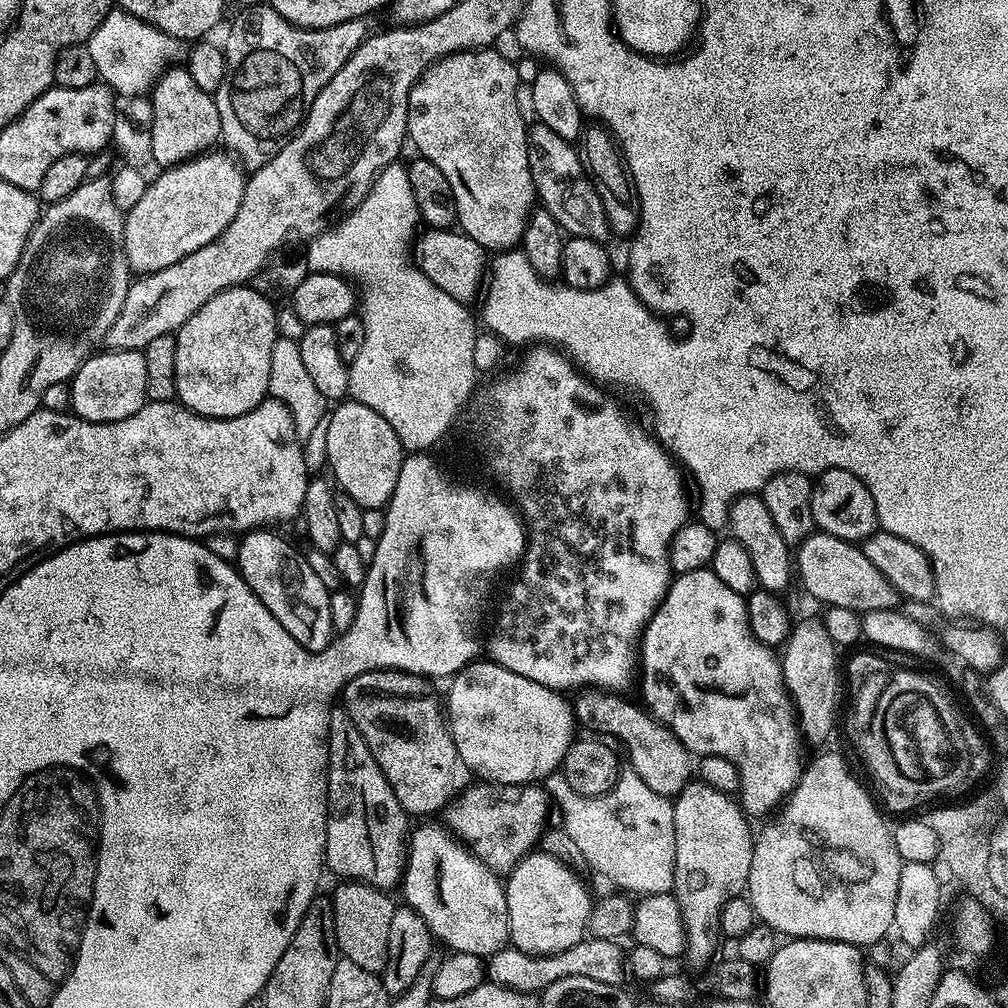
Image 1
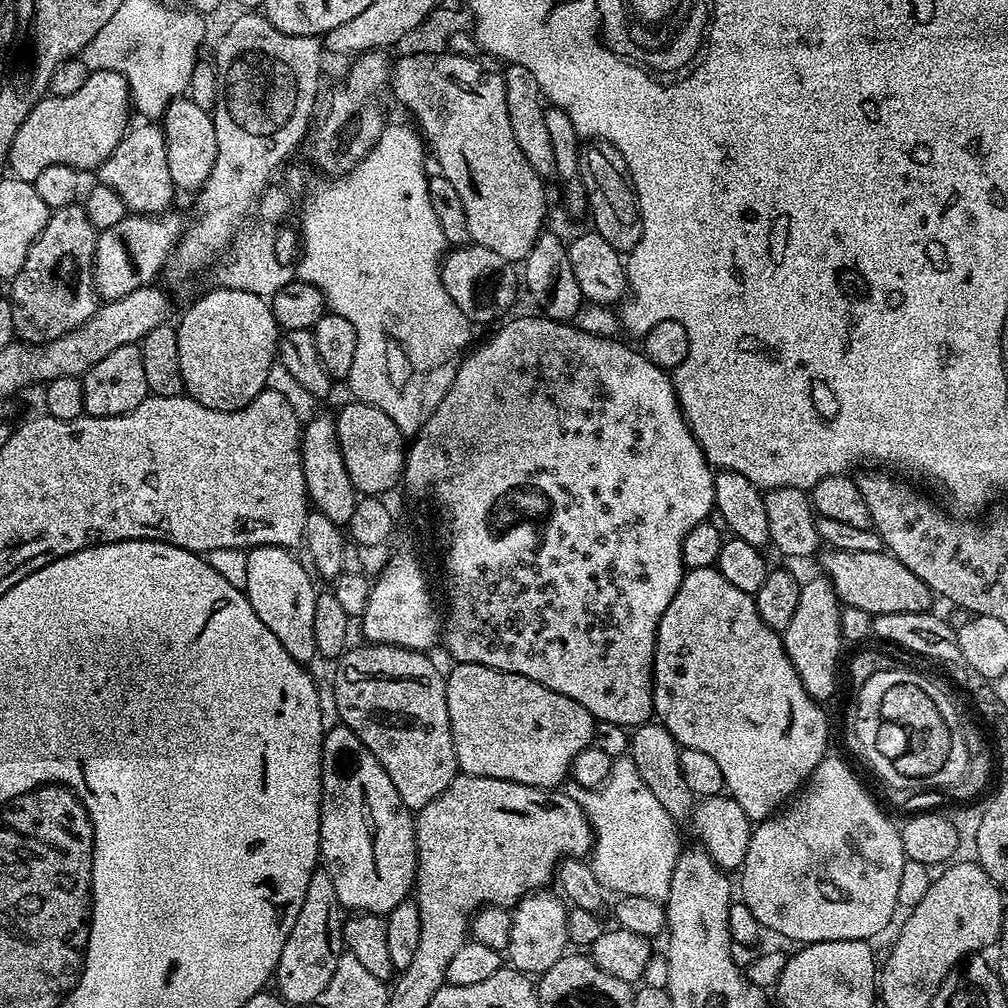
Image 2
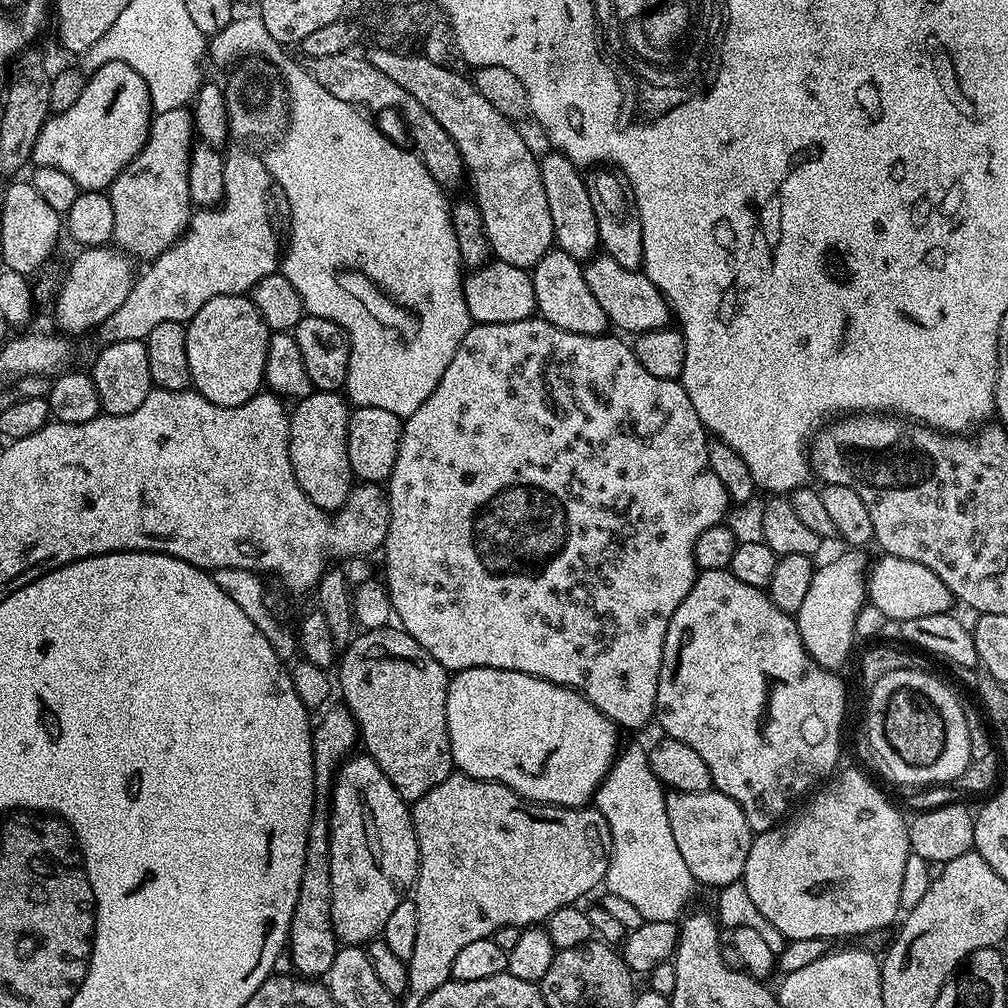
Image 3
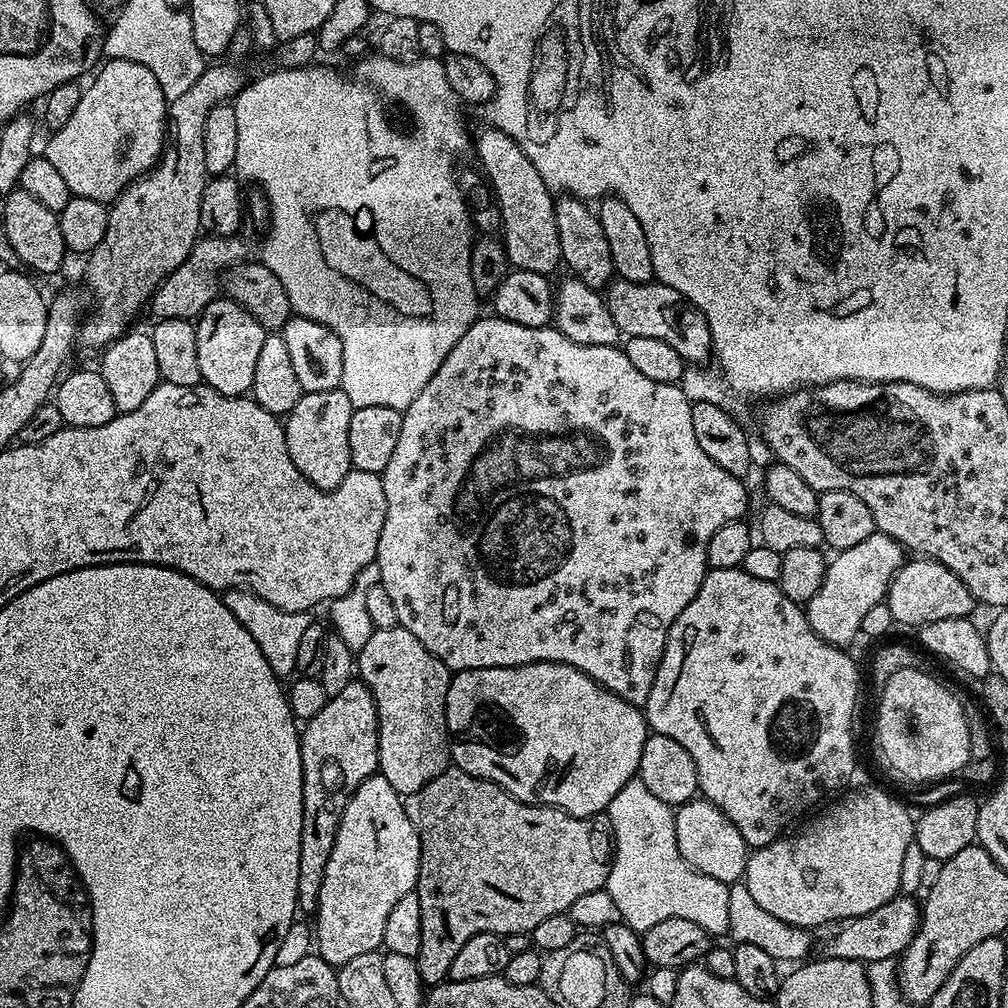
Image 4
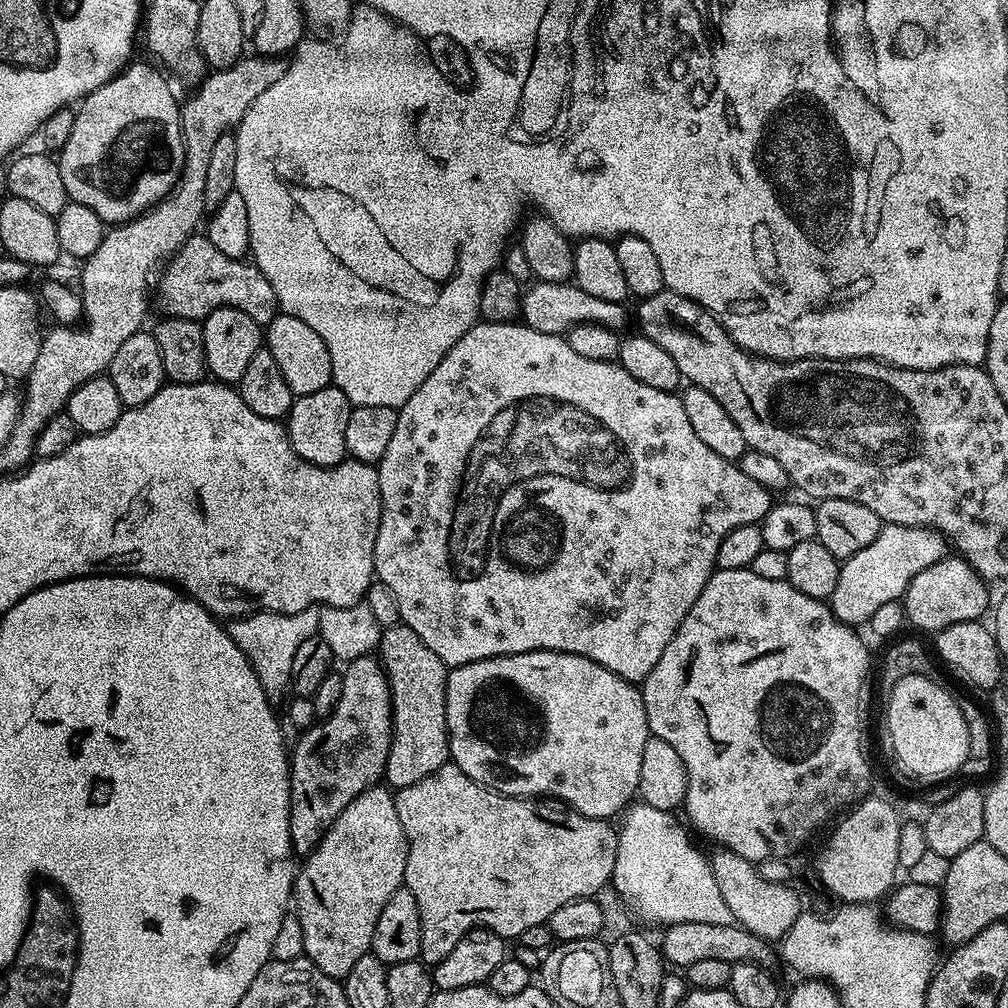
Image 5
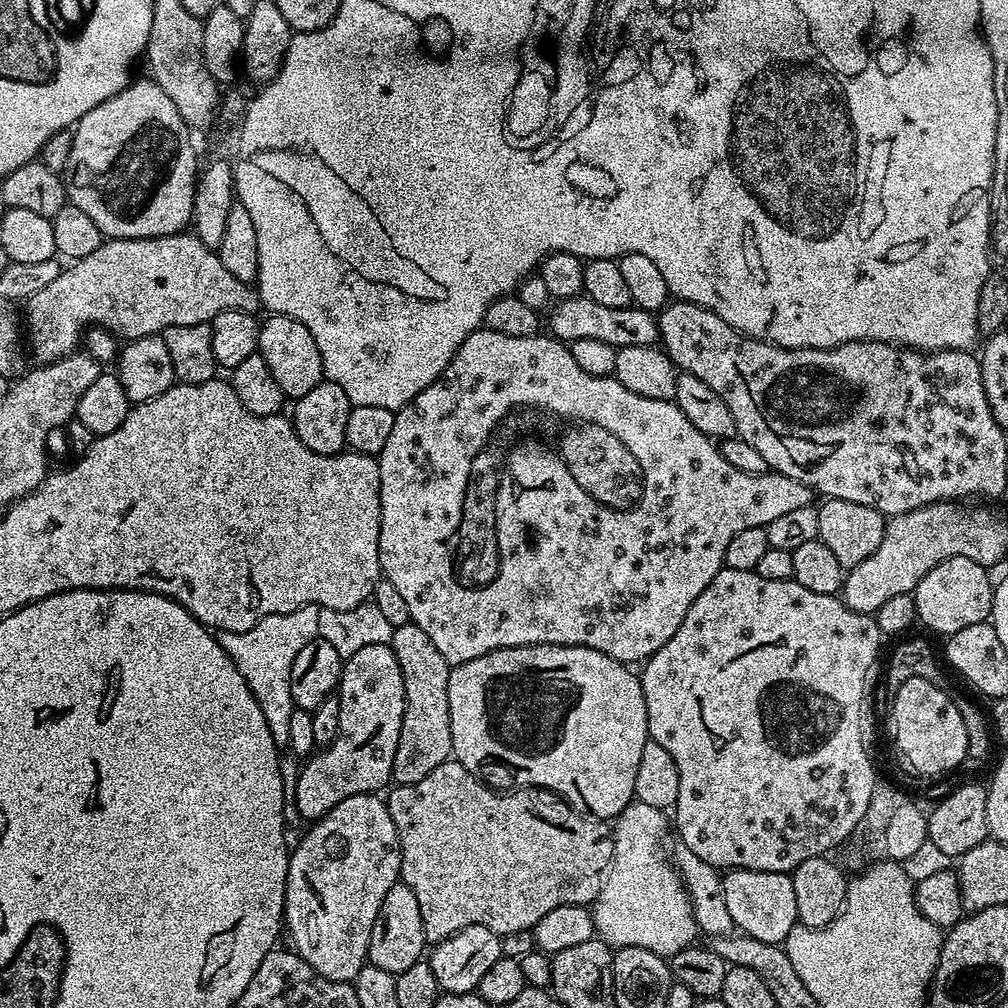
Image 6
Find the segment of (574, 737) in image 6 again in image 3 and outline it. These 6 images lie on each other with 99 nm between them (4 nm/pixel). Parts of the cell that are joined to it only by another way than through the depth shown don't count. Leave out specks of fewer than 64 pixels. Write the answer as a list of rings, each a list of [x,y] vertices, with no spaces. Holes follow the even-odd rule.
[[[467,668],[455,673],[448,682],[446,726],[448,727],[448,741],[452,743],[452,763],[463,775],[473,776],[479,780],[495,780],[498,784],[505,784],[507,788],[514,790],[526,800],[538,804],[554,804],[557,808],[585,807],[595,797],[596,789],[604,781],[605,774],[612,769],[612,762],[618,755],[618,743],[616,744],[617,725],[613,724],[610,718],[606,718],[606,714],[602,714],[602,710],[595,708],[581,692],[514,670]]]

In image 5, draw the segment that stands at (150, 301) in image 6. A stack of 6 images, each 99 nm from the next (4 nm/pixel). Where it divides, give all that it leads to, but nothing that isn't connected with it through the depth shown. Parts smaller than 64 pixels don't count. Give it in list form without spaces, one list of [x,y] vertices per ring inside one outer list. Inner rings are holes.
[[[204,234],[192,235],[172,255],[159,277],[159,292],[165,313],[178,318],[203,321],[214,310],[233,308],[250,314],[250,318],[261,326],[267,326],[278,315],[274,286],[270,286],[255,263],[226,258],[226,254],[222,254]]]

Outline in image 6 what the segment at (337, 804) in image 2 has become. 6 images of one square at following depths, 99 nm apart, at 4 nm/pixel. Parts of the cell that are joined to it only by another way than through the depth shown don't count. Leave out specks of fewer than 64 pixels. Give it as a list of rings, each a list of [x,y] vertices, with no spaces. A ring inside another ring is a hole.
[[[363,792],[354,794],[338,806],[331,808],[321,820],[315,821],[312,828],[300,840],[300,845],[291,849],[288,858],[288,877],[284,883],[284,923],[286,936],[292,939],[291,947],[296,955],[301,956],[308,965],[322,978],[327,980],[342,980],[345,982],[355,981],[358,970],[362,970],[368,963],[368,947],[370,946],[370,934],[374,930],[374,918],[378,918],[378,906],[382,906],[382,898],[400,880],[400,843],[398,842],[398,830],[394,830],[394,822],[390,818],[390,810],[387,803],[379,795]]]

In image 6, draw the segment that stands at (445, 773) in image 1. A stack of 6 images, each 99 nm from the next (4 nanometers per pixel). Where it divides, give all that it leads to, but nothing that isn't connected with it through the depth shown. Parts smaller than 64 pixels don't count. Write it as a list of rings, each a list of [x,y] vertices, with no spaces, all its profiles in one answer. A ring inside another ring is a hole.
[[[409,622],[393,630],[391,640],[394,658],[402,666],[404,679],[404,713],[402,714],[402,734],[398,734],[398,750],[394,750],[392,780],[396,784],[422,782],[430,770],[438,770],[442,762],[452,756],[452,735],[450,734],[450,698],[448,683],[452,668],[442,658],[438,646],[430,642],[417,624]]]

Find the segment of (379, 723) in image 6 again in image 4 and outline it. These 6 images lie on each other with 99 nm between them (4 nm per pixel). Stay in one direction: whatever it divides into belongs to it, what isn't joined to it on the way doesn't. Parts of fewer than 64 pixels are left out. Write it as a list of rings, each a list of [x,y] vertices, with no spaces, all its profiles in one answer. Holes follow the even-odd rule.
[[[359,682],[348,684],[342,694],[328,698],[322,710],[303,725],[300,733],[302,838],[296,891],[301,913],[315,913],[326,862],[330,862],[330,850],[334,850],[334,838],[349,798],[366,777],[377,775],[379,729],[374,698],[367,686]]]

